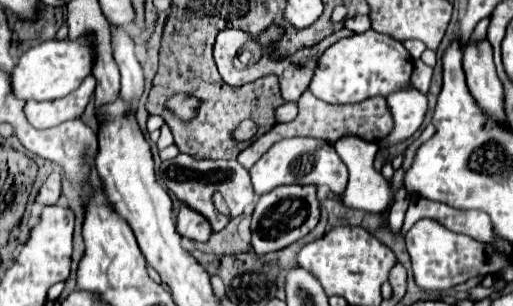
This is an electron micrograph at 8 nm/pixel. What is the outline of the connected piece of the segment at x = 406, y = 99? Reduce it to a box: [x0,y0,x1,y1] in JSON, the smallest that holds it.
[378,91,428,151]

